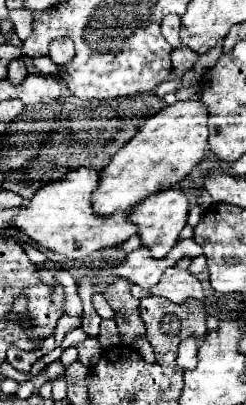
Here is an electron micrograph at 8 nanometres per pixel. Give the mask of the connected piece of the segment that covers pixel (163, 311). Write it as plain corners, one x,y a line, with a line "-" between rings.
151,295
151,297
141,299
139,313
141,313
141,319
147,325
147,339
153,347
153,351
155,351
155,359
161,365
169,365
169,367
175,365
175,355
177,355
177,347
179,347
181,339
185,339
189,335
201,337
203,331
207,331
205,309
203,309
203,303
197,301
197,299
187,299
185,303
177,305
177,303
171,303
169,299

